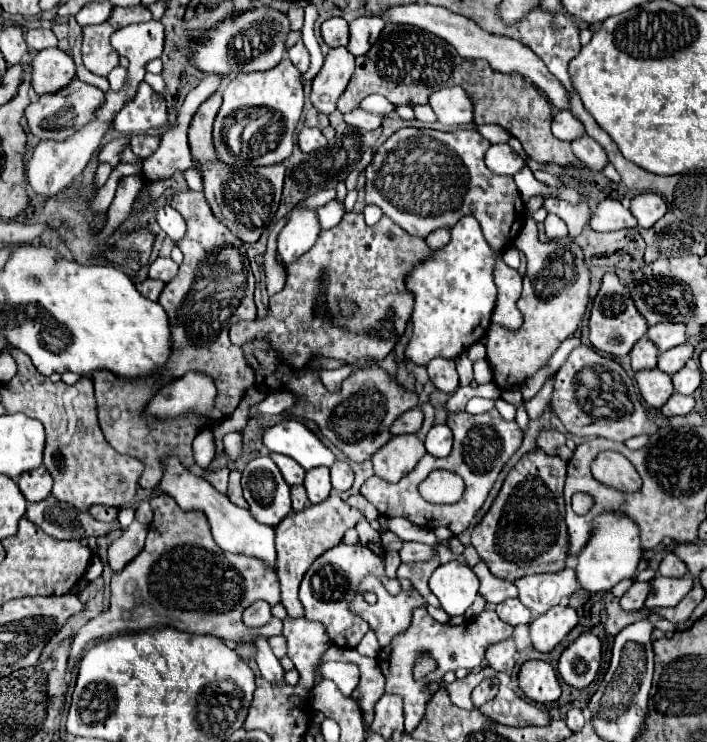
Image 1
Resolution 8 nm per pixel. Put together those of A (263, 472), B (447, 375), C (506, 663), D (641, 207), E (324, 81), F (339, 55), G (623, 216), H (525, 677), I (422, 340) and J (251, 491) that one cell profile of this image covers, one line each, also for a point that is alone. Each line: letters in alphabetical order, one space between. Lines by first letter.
A J
B
C
D
E F
G
H
I

